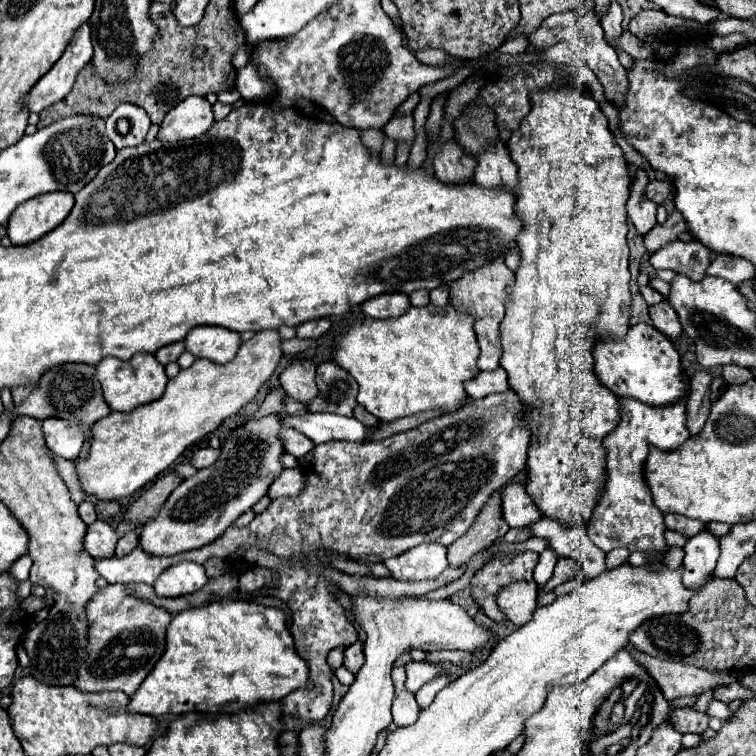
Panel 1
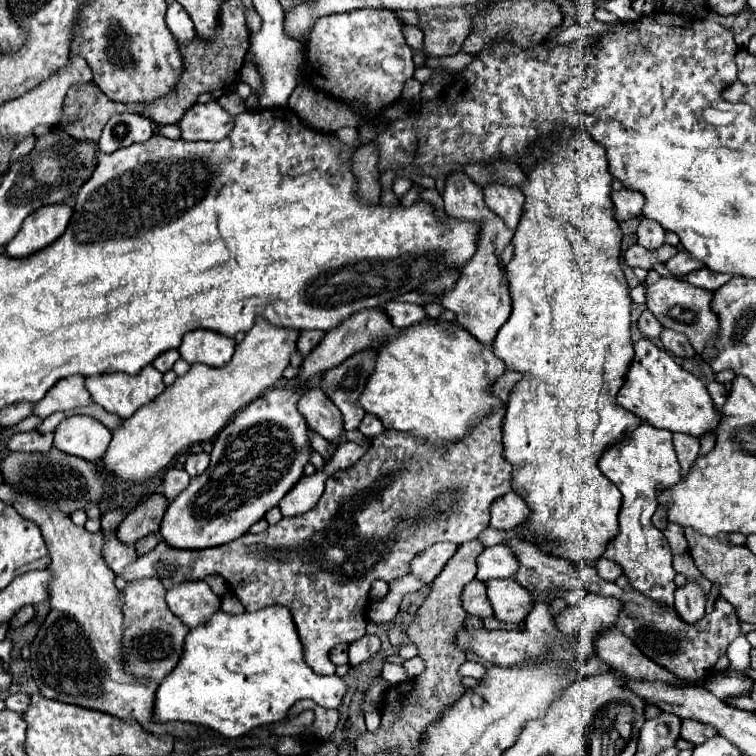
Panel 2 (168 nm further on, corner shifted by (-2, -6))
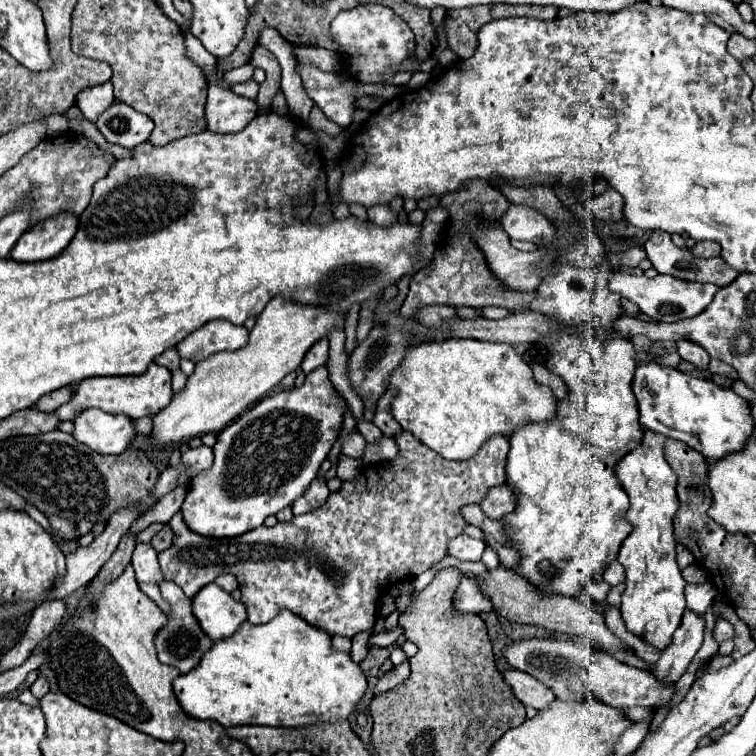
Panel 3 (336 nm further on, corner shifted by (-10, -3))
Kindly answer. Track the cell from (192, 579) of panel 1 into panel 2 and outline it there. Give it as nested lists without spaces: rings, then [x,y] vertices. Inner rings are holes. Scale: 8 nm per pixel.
[[[202,580],[170,588],[166,602],[192,630],[186,636],[182,660],[160,682],[156,692],[156,722],[192,722],[208,726],[226,738],[236,738],[252,728],[284,720],[292,704],[302,698],[310,698],[322,708],[340,706],[348,690],[346,682],[336,674],[316,676],[308,668],[292,614],[284,606],[236,616],[218,612],[220,598]]]

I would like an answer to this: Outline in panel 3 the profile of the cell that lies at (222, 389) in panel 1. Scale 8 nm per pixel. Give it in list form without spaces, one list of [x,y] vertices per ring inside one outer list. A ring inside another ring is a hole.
[[[280,297],[272,299],[258,315],[254,329],[250,331],[250,341],[244,349],[234,353],[216,353],[200,361],[188,377],[186,387],[152,417],[152,441],[160,447],[168,447],[206,433],[220,433],[270,389],[274,389],[284,375],[294,371],[302,363],[306,351],[328,335],[328,327],[332,327],[332,323],[336,323],[336,315],[328,315],[328,311],[316,311],[316,307],[296,307],[296,303],[284,303]]]

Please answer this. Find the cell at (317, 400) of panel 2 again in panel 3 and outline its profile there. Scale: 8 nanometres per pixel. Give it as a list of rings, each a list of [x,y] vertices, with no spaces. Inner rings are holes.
[[[340,427],[338,431],[338,441],[342,445],[342,453],[348,455],[348,457],[362,457],[362,451],[364,451],[364,437],[358,433],[358,431],[346,431],[344,427]]]

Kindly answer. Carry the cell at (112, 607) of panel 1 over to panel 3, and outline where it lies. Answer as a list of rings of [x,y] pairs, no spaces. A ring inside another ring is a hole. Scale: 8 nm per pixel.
[[[162,581],[160,589],[162,597],[170,603],[170,621],[156,633],[154,639],[158,659],[160,663],[176,667],[180,673],[188,673],[192,667],[198,665],[200,657],[210,649],[212,639],[208,639],[208,635],[204,635],[204,631],[196,623],[196,617],[192,615],[192,601],[180,591],[180,587],[176,587],[172,581]]]

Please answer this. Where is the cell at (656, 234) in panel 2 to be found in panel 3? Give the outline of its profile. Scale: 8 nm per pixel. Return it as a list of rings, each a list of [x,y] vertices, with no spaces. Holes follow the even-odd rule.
[[[652,231],[652,235],[644,243],[644,249],[658,273],[668,273],[680,279],[724,287],[740,275],[720,257],[696,259],[688,249],[678,249],[666,231]]]

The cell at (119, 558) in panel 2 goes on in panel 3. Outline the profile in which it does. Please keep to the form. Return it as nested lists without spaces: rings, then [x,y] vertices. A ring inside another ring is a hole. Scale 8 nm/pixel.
[[[150,543],[136,545],[134,555],[132,555],[132,567],[136,571],[138,581],[146,581],[146,583],[160,583],[162,581],[156,551],[154,551],[154,547],[150,547]]]

